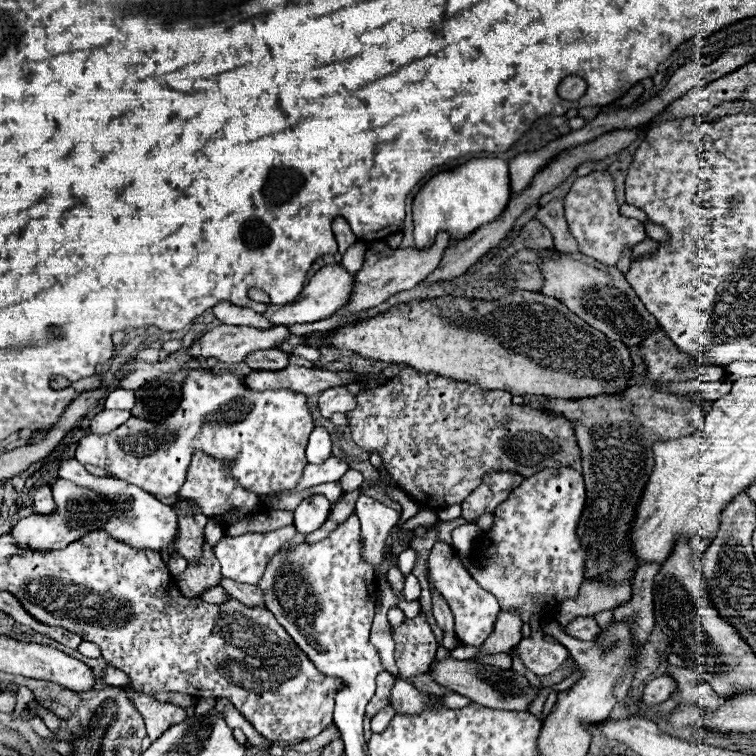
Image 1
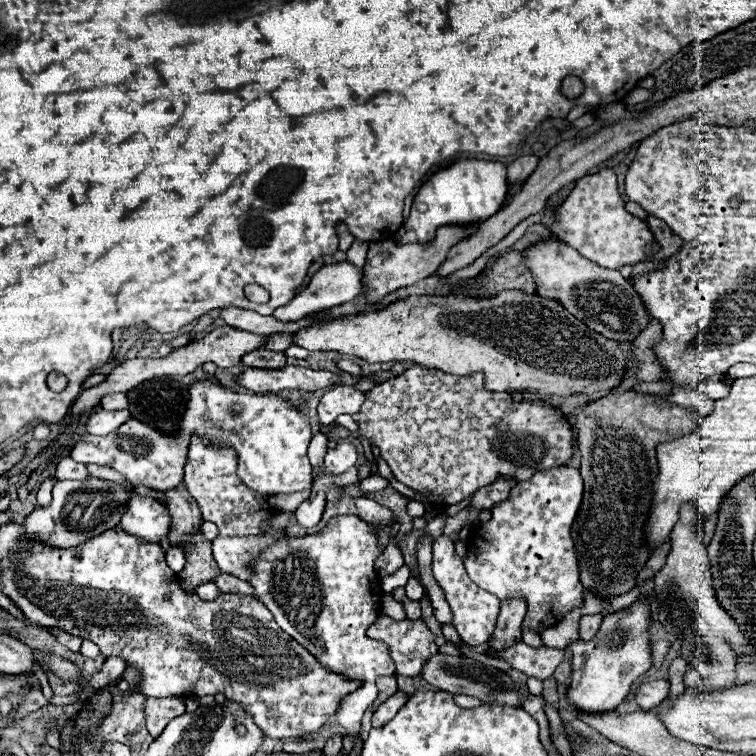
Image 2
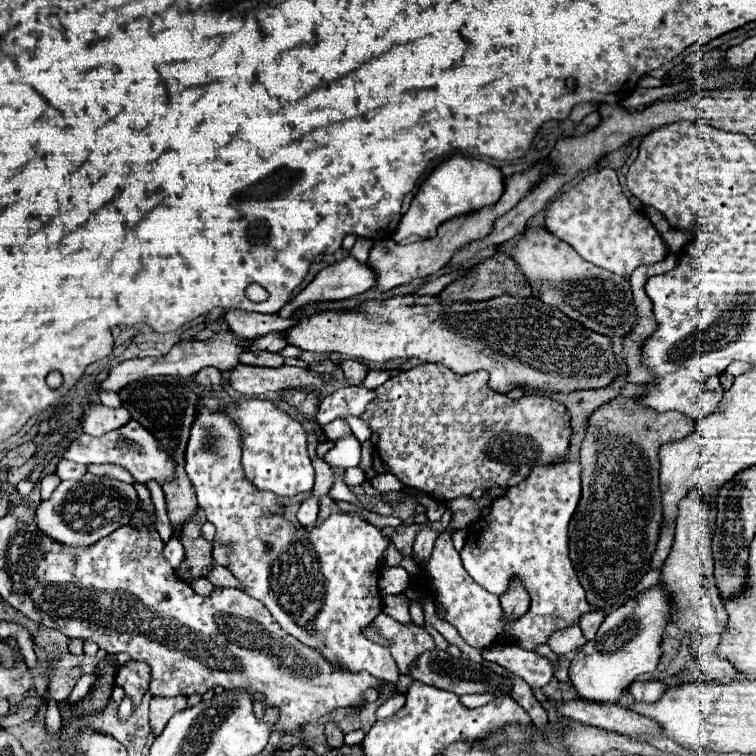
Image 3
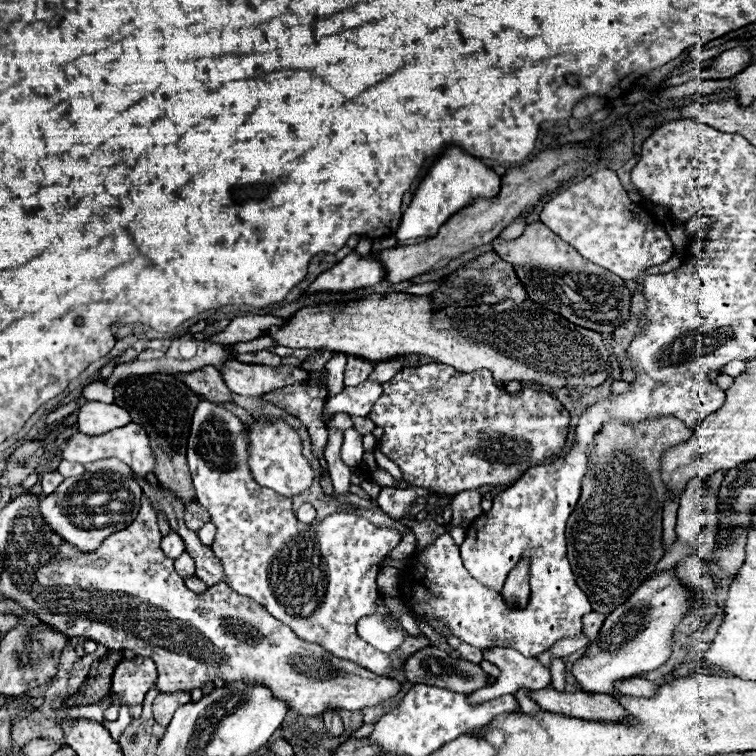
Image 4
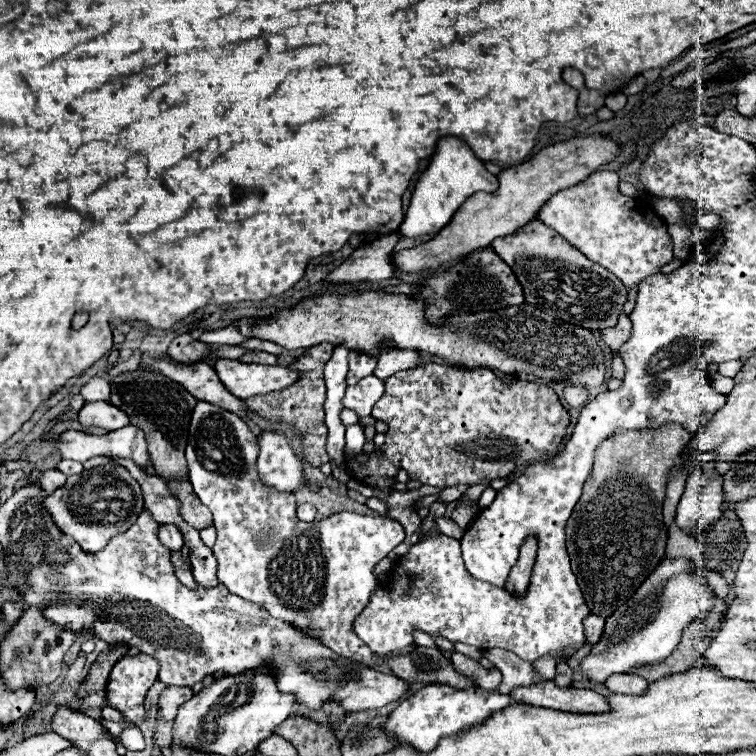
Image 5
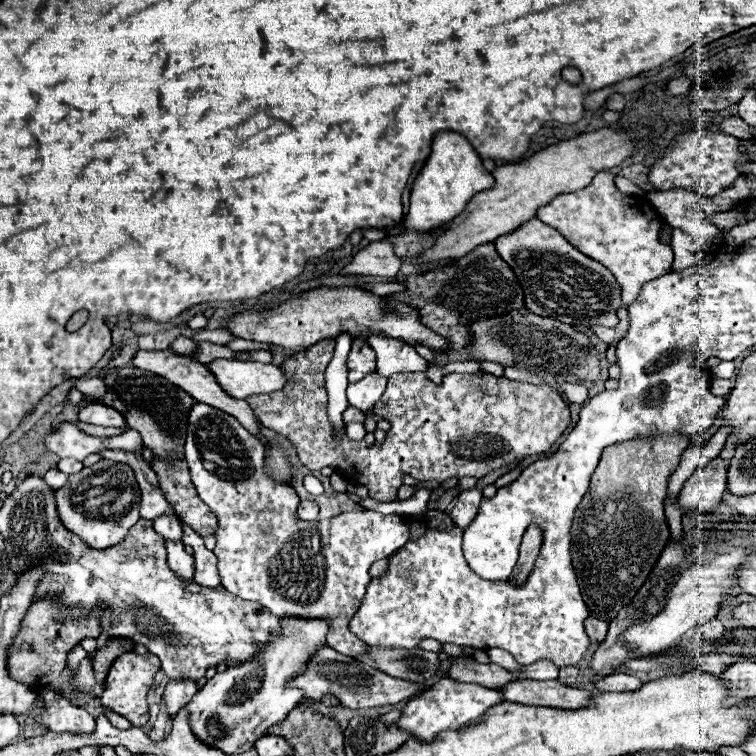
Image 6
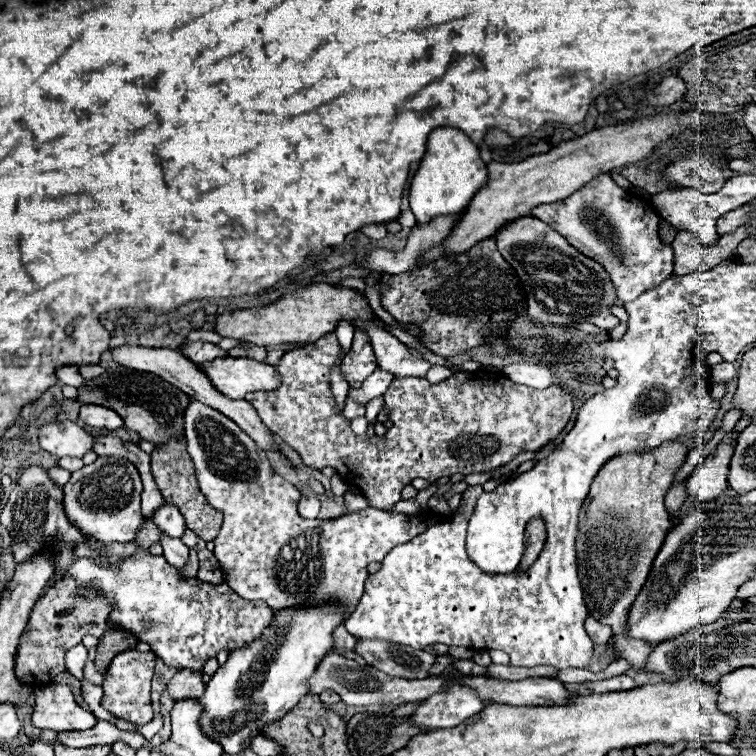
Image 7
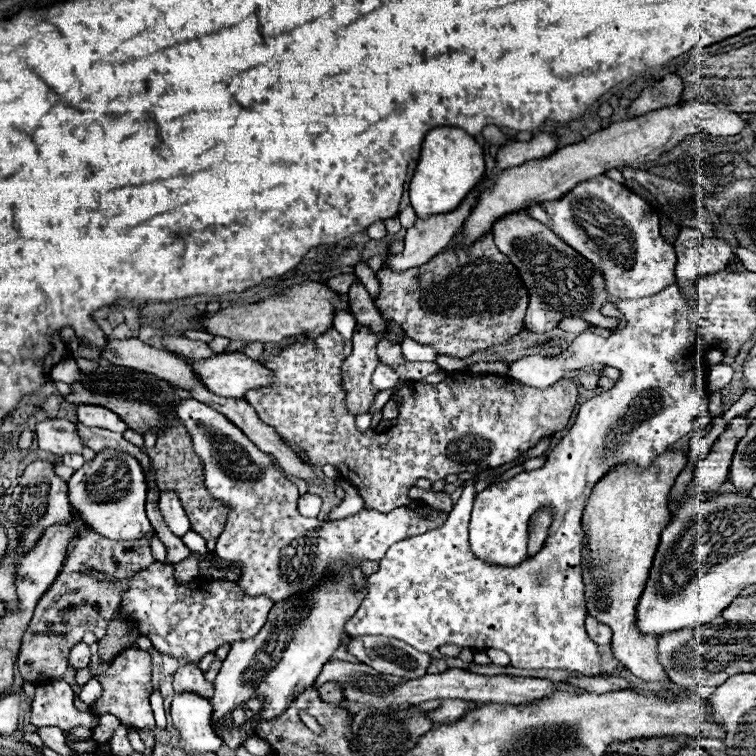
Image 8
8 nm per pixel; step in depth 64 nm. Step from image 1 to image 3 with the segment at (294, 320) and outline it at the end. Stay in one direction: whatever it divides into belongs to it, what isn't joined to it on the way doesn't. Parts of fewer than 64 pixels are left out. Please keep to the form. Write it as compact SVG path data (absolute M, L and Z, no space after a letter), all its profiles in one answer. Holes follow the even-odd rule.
M348 256L342 262L320 270L316 278L278 312L278 316L290 318L298 306L306 306L310 302L332 302L352 298L370 290L374 284L376 274L372 272L372 268Z

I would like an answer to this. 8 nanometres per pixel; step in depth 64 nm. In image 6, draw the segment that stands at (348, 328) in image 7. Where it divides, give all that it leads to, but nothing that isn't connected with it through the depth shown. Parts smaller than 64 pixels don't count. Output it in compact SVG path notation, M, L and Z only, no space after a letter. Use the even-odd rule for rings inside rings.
M342 332L336 338L336 350L334 350L334 358L330 360L328 368L326 368L326 390L328 390L328 416L330 422L334 424L334 428L342 428L342 412L348 408L348 400L346 400L346 358L350 352L350 344L352 344L352 336L348 332Z

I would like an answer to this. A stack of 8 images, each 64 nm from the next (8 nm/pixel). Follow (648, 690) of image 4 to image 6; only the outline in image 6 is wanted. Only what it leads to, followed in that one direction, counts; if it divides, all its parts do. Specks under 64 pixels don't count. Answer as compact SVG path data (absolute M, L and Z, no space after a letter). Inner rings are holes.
M612 674L606 676L604 680L594 684L600 692L634 692L642 686L642 682L636 676L628 676L628 674Z

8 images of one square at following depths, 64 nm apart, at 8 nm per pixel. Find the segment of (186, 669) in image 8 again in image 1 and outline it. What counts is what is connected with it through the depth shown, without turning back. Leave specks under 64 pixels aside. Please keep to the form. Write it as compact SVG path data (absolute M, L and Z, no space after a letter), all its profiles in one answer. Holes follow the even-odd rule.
M126 690L126 692L132 696L138 712L144 716L150 740L160 738L172 724L186 720L186 710L172 702L158 702L148 694L136 694L132 690Z

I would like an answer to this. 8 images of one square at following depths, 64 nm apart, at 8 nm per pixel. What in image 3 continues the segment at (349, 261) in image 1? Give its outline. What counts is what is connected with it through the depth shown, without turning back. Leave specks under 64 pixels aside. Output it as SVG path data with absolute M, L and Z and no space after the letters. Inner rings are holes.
M358 238L356 244L354 244L354 248L350 250L350 256L354 256L358 262L366 262L372 244L374 244L374 242L368 240L368 238Z

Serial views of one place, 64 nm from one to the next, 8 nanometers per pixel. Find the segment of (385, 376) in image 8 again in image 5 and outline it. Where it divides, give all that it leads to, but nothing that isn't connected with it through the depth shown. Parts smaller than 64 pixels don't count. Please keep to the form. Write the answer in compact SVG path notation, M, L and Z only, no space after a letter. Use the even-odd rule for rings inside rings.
M366 376L358 384L346 388L346 396L342 400L344 408L354 410L358 416L370 416L372 406L384 394L384 382L378 382L376 376Z

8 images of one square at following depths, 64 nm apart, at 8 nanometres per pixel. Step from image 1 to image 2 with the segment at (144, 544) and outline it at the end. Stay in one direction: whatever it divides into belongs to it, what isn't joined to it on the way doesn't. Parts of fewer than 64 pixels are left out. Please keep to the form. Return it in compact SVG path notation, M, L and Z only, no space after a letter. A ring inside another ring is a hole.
M62 458L56 470L58 480L86 480L88 472L84 464L76 464L72 458ZM124 484L130 488L130 502L128 502L128 514L122 516L122 524L118 528L126 530L128 534L134 534L140 540L162 540L162 536L168 536L170 530L170 516L168 508L158 504L150 496L140 496L134 492L130 484Z

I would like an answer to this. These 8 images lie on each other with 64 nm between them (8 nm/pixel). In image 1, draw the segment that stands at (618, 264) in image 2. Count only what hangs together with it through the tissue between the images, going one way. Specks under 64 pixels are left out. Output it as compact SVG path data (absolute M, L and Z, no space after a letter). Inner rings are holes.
M606 170L576 178L564 200L564 216L578 250L606 266L616 266L624 250L630 250L646 240L644 224L620 214L620 206L614 194L614 178Z

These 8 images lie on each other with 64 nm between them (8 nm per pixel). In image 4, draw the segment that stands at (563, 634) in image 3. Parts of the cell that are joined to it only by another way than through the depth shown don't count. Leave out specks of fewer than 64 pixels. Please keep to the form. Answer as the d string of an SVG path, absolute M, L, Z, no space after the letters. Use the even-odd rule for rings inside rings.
M580 634L578 638L564 638L550 648L550 654L552 654L552 658L562 658L562 656L574 654L580 648L586 648L588 644L590 644L590 640L584 634Z

